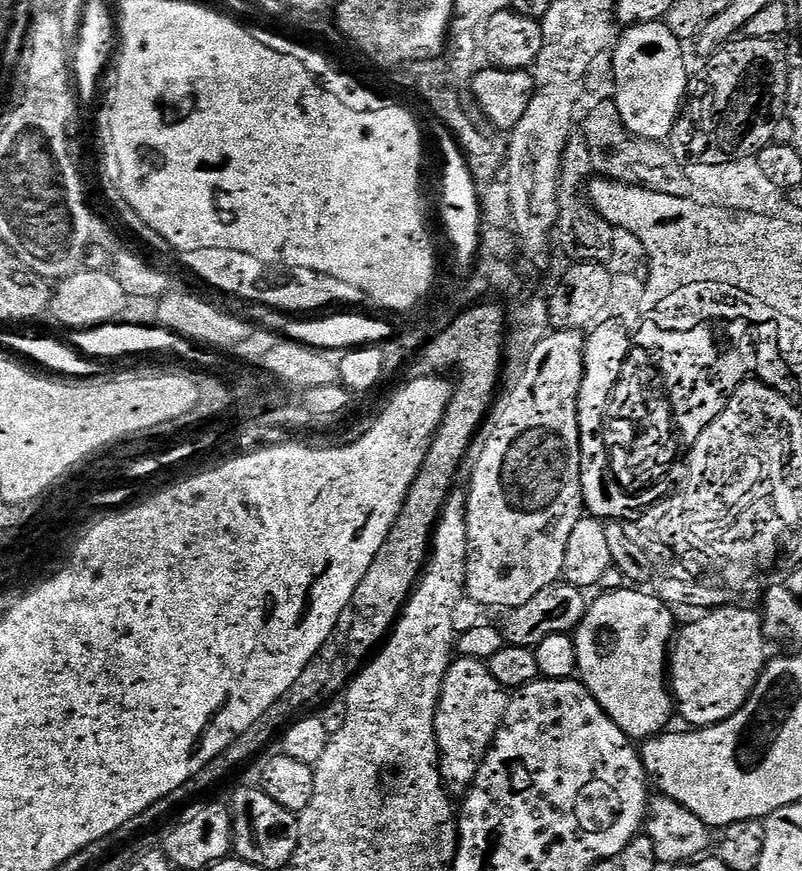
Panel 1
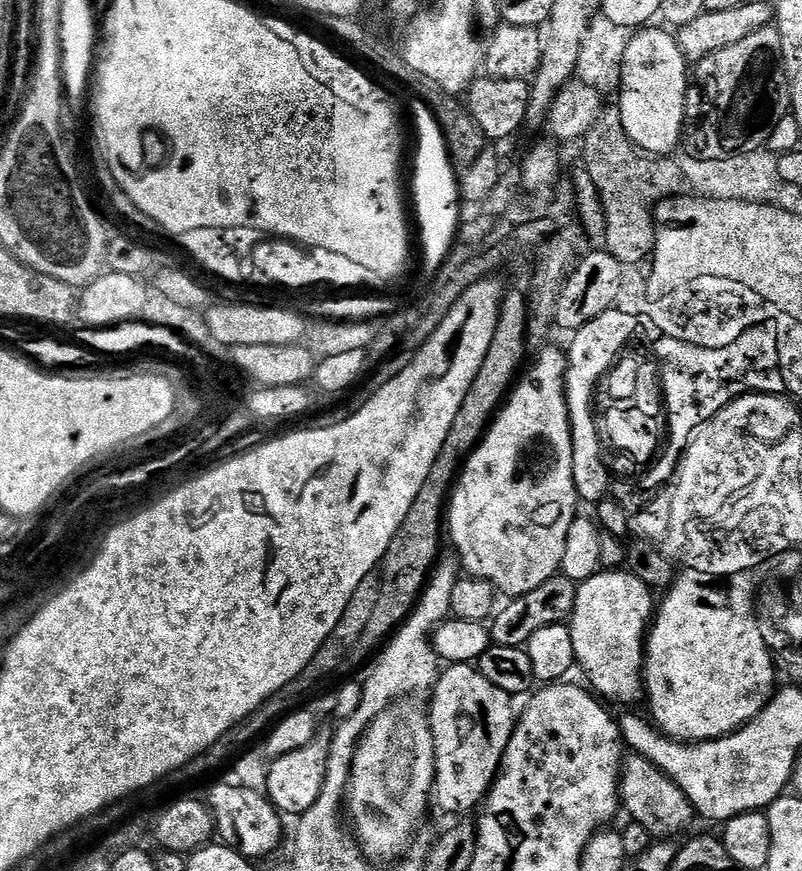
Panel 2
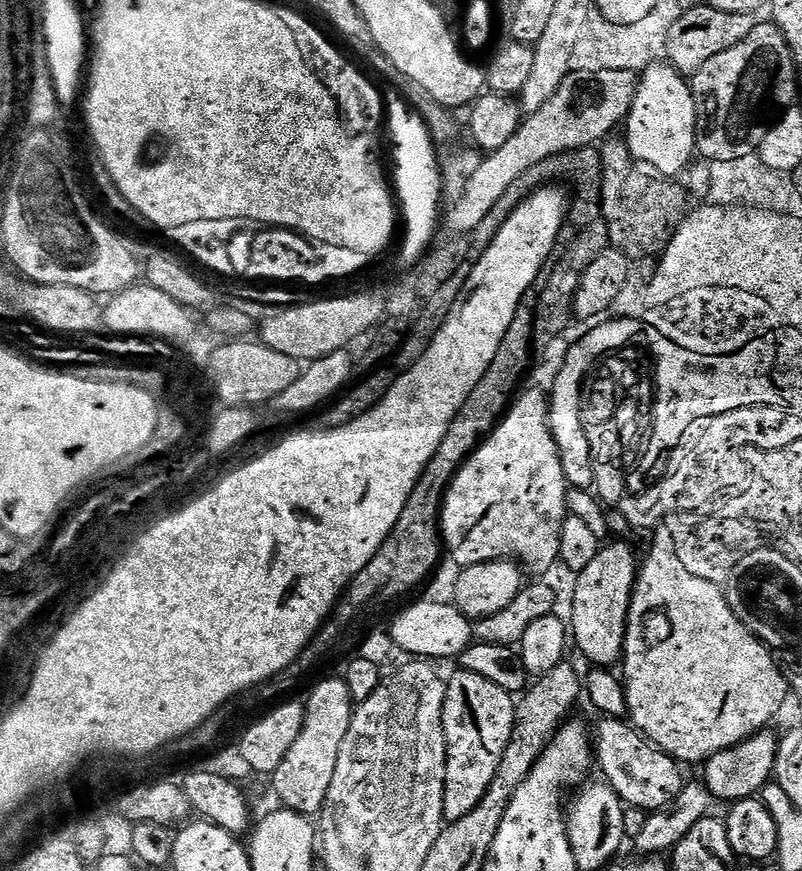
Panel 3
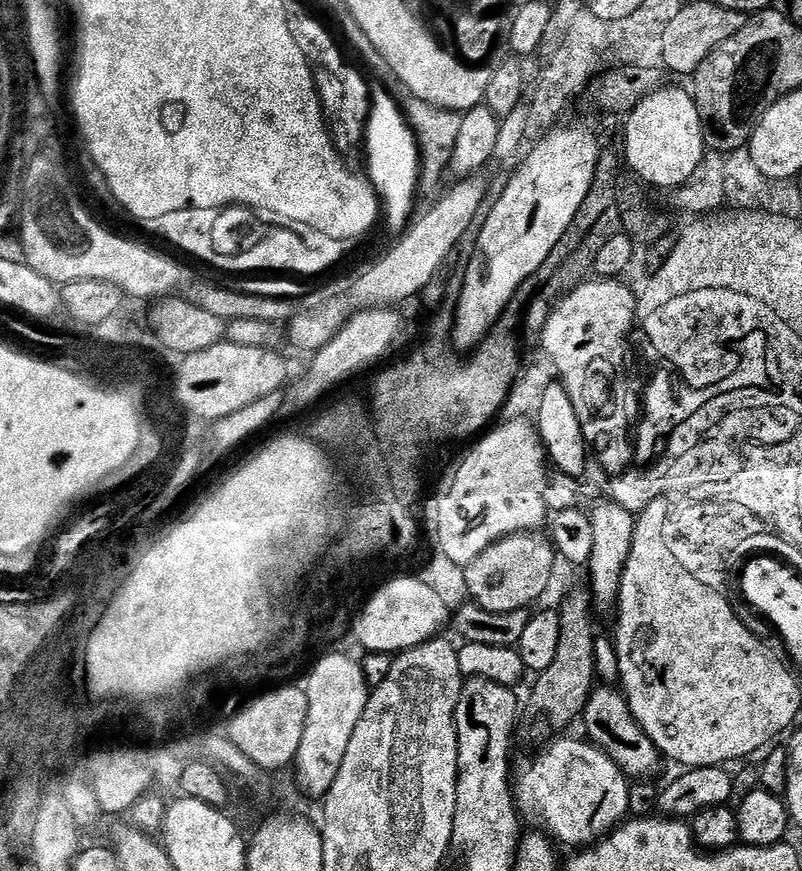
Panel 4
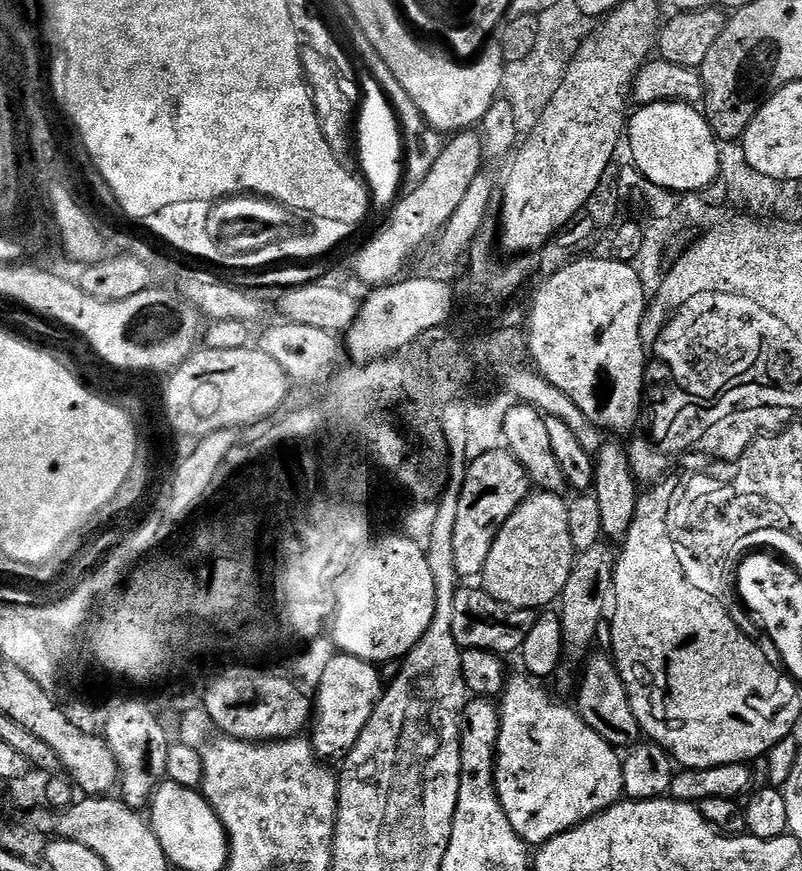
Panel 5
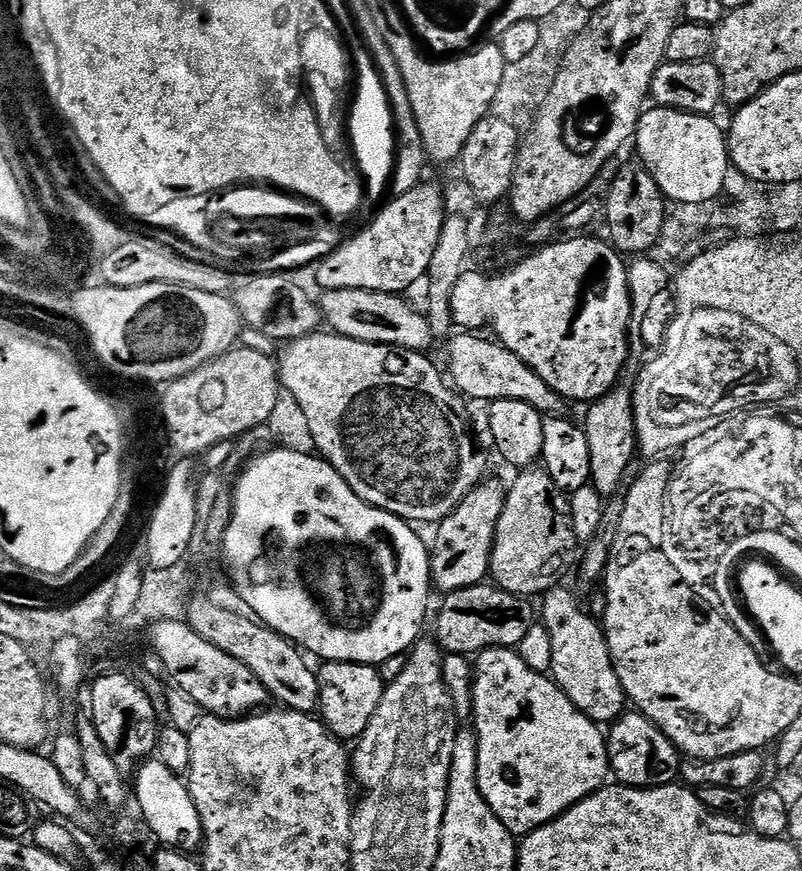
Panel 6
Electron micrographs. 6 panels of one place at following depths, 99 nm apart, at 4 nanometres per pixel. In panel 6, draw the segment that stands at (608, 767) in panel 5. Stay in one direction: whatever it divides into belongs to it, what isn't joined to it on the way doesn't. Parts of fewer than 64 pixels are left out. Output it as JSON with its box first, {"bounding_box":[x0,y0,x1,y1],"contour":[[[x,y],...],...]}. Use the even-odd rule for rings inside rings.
{"bounding_box":[471,648,610,838],"contour":[[[486,648],[474,660],[471,719],[476,719],[476,781],[482,798],[517,838],[549,824],[567,808],[573,808],[599,788],[610,776],[608,746],[601,725],[582,714],[555,680],[528,669],[519,651]]]}

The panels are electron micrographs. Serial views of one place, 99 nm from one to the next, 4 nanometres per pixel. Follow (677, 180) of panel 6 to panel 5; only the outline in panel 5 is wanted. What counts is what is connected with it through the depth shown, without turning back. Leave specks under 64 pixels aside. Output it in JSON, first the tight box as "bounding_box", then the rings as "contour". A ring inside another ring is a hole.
{"bounding_box":[626,104,722,194],"contour":[[[690,104],[637,107],[626,124],[626,148],[627,144],[632,151],[631,163],[641,175],[650,183],[677,194],[703,193],[716,183],[722,172],[721,145],[708,124],[708,117]]]}

